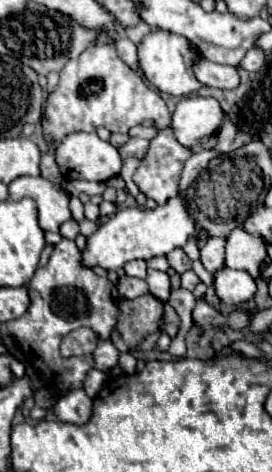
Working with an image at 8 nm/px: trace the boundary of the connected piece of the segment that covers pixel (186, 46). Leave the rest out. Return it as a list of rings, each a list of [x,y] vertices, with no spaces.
[[[154,31],[150,35],[144,37],[144,41],[138,45],[138,61],[140,61],[140,69],[144,73],[144,77],[162,93],[170,93],[170,95],[190,95],[196,93],[198,89],[202,89],[204,85],[196,79],[194,75],[194,63],[200,59],[196,47],[182,35],[170,33],[170,31]]]

